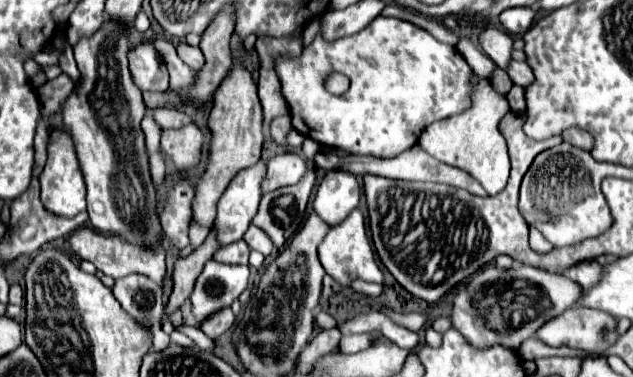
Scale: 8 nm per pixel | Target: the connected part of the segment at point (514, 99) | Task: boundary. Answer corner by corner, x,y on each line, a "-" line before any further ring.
512,86
512,90
506,94
510,108
514,112
524,112
526,110
526,98
524,98
524,88
522,86

